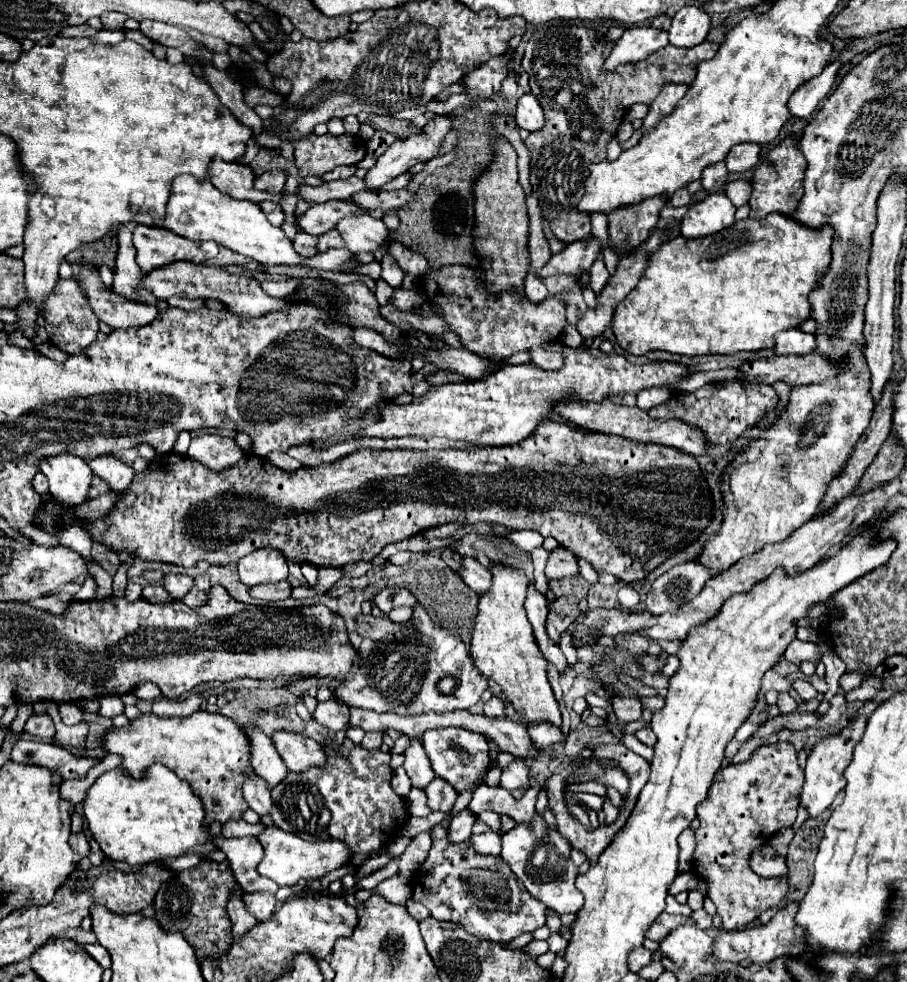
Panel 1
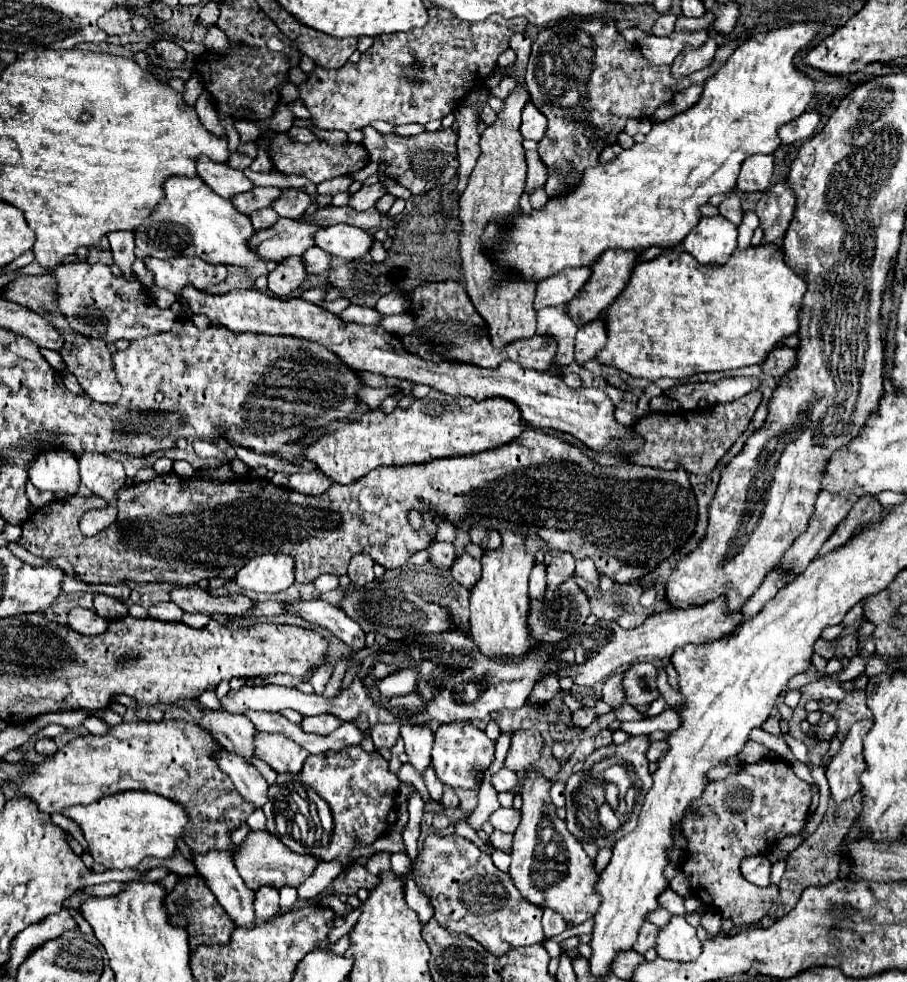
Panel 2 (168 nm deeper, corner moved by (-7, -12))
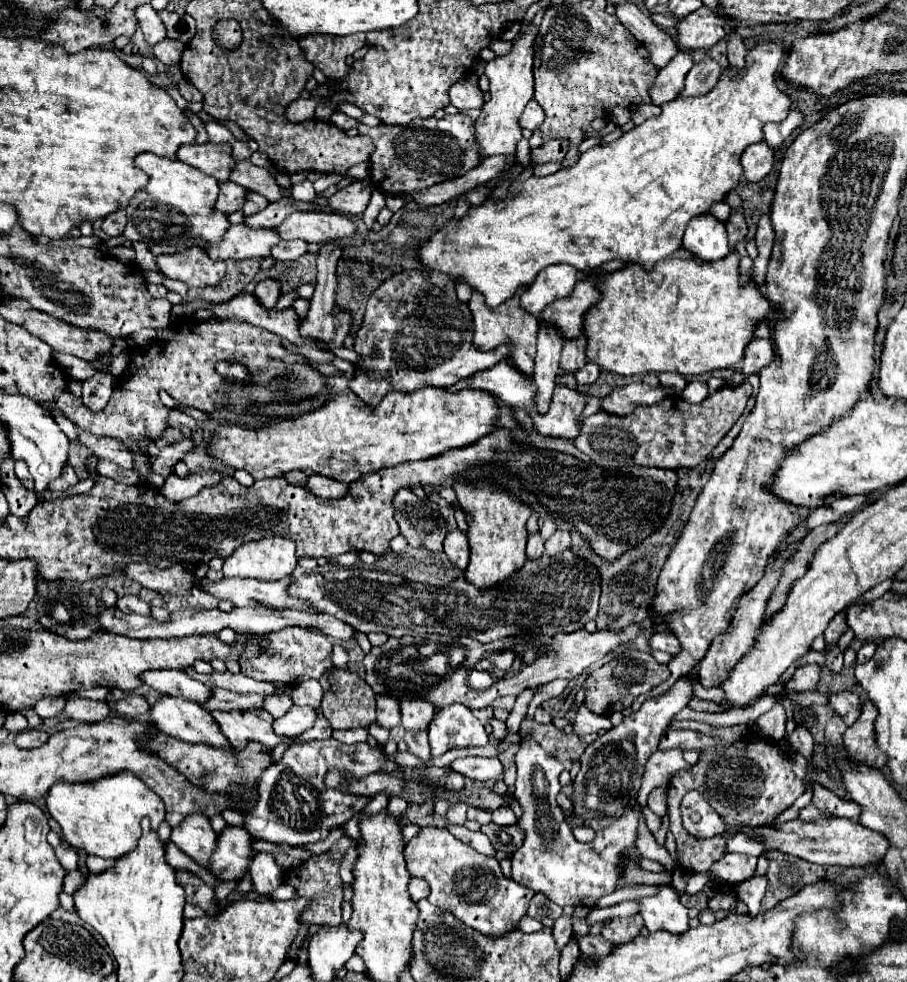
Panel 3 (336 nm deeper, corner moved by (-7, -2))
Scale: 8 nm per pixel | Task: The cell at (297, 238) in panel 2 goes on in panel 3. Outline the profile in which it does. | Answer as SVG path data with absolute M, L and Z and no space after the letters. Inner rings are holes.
M245 224L231 226L223 234L219 246L205 246L211 260L243 260L243 258L263 258L271 252L271 246L279 242L277 230L255 230Z

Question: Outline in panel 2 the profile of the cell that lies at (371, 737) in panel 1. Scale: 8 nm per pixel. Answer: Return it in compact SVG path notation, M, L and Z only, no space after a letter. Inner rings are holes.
M375 724L371 728L371 738L373 738L375 750L393 748L399 738L399 724Z

